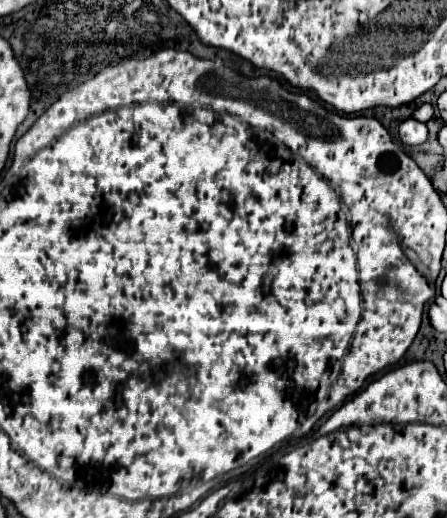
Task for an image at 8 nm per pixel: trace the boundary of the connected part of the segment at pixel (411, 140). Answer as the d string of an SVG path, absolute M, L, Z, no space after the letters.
M408 118L400 124L400 140L408 146L416 146L416 144L424 144L428 138L428 130L426 130L426 124L414 120L414 118Z

